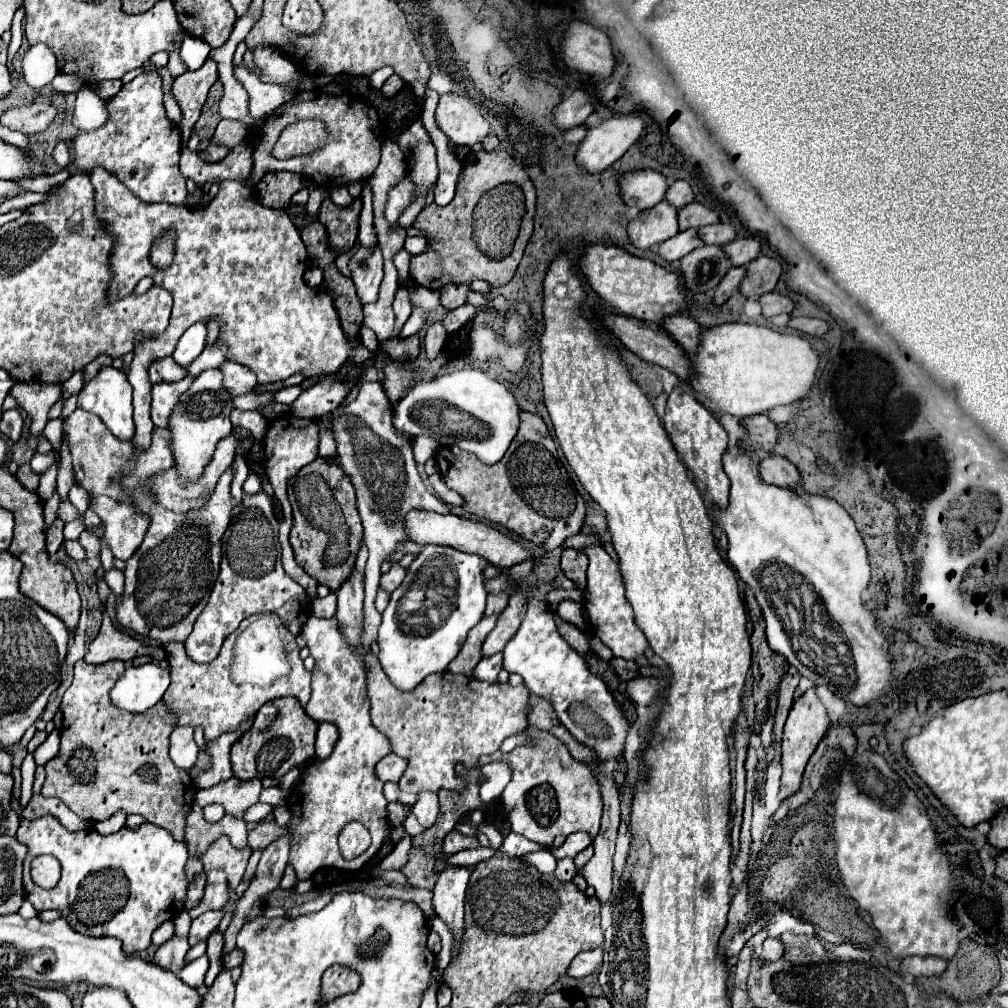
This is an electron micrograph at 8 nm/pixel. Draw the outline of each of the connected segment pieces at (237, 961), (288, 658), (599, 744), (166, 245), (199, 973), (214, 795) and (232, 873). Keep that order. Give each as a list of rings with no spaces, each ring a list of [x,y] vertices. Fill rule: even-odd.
[[[235,948],[229,954],[227,954],[223,959],[223,964],[226,968],[231,969],[240,966],[244,959],[244,952]]]
[[[274,613],[255,614],[244,619],[238,628],[224,640],[224,646],[218,654],[216,660],[212,660],[210,664],[198,664],[194,660],[188,658],[184,644],[180,642],[170,642],[166,646],[166,660],[172,666],[170,678],[172,684],[164,694],[164,702],[176,712],[178,716],[178,726],[202,726],[204,730],[204,738],[216,740],[220,734],[224,732],[232,732],[236,730],[248,716],[256,714],[260,710],[262,704],[266,704],[268,700],[280,698],[280,696],[294,696],[300,700],[302,706],[308,704],[308,698],[312,694],[310,690],[310,672],[304,670],[304,664],[300,660],[300,648],[296,646],[296,638],[282,626],[280,618],[278,618],[278,634],[282,638],[282,646],[284,646],[284,662],[288,662],[288,666],[284,666],[284,670],[270,670],[266,672],[266,668],[262,666],[246,666],[246,662],[238,662],[236,658],[236,638],[244,634],[244,630],[248,630],[248,626],[252,626],[252,622],[264,618],[264,616],[272,616],[278,618]]]
[[[528,596],[526,606],[528,610],[520,628],[502,650],[504,668],[510,674],[520,674],[532,694],[548,700],[554,706],[560,722],[578,742],[594,748],[606,762],[622,758],[624,742],[630,730],[622,708],[616,704],[606,684],[588,670],[584,658],[560,636],[548,604]]]
[[[170,234],[156,242],[152,250],[152,262],[156,262],[156,266],[166,266],[168,262],[172,262],[172,236]]]
[[[206,954],[196,958],[194,962],[188,962],[184,964],[184,968],[178,972],[178,978],[188,984],[190,988],[198,988],[204,984],[204,978],[206,978],[206,972],[208,972],[208,956]]]
[[[230,778],[226,782],[220,782],[212,788],[200,790],[194,798],[194,802],[198,806],[206,806],[210,802],[218,802],[226,808],[226,814],[234,816],[234,818],[243,819],[248,806],[258,802],[258,796],[262,792],[260,780],[238,780],[238,778]]]
[[[222,836],[202,856],[204,872],[210,872],[214,868],[224,870],[226,876],[228,876],[228,884],[234,890],[240,884],[242,876],[244,876],[244,870],[246,870],[246,864],[250,860],[250,854],[252,854],[250,848],[234,848],[234,846],[230,846],[228,838]]]

